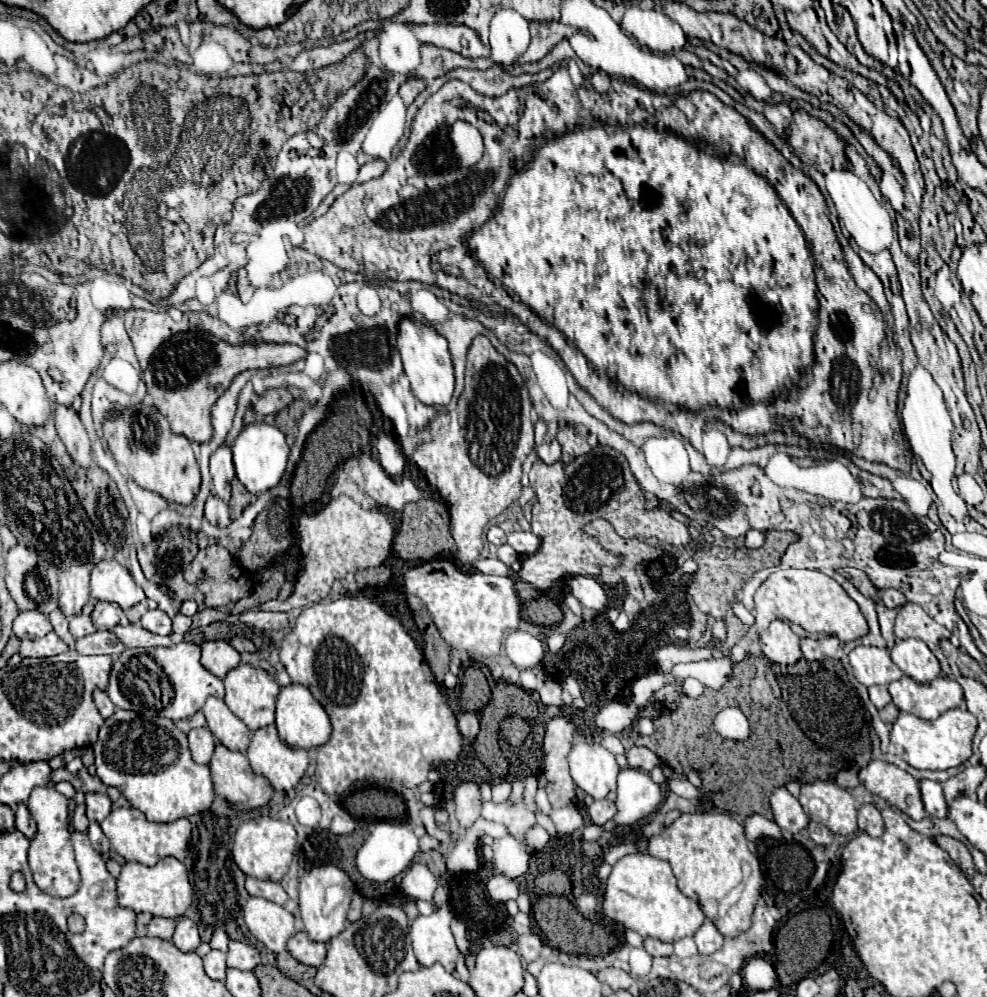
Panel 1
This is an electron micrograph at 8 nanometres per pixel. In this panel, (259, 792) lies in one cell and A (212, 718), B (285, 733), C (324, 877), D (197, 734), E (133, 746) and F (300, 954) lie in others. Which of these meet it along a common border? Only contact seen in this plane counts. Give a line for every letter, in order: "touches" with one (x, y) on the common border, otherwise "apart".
A: touches (229, 748)
B: apart
C: apart
D: touches (212, 752)
E: touches (212, 780)
F: apart

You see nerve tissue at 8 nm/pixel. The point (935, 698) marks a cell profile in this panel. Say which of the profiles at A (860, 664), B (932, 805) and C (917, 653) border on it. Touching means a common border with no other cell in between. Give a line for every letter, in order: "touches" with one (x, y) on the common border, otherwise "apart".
A: touches (895, 680)
B: apart
C: touches (920, 681)

